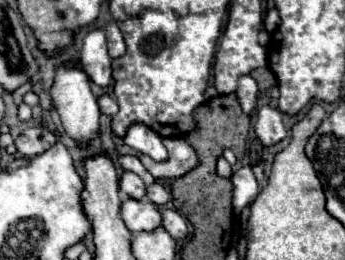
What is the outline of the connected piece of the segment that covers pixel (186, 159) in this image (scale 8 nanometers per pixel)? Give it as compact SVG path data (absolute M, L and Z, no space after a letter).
M164 138L164 144L168 148L168 160L166 162L154 162L150 156L138 156L144 168L158 180L158 178L180 178L186 172L190 172L196 164L196 152L184 138Z

